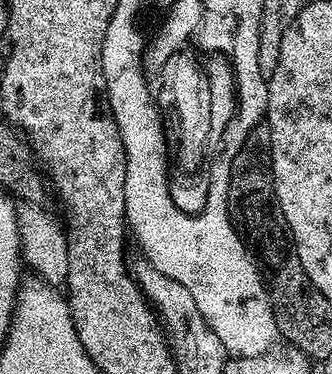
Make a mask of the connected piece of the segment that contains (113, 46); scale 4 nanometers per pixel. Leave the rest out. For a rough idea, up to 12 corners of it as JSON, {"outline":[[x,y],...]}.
{"outline":[[124,17],[102,74],[126,156],[141,256],[188,287],[234,357],[280,334],[262,272],[222,213],[178,217],[162,177],[159,102]]}

